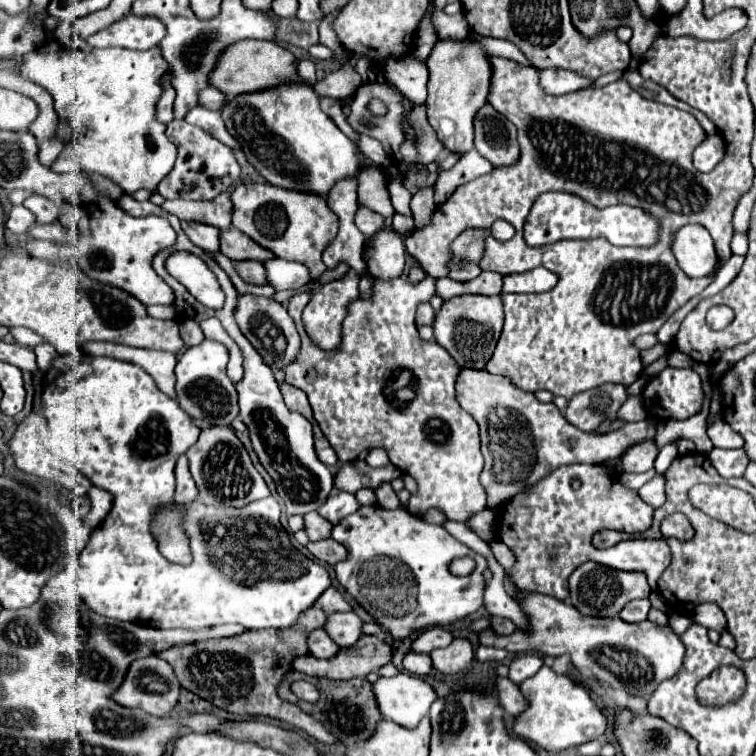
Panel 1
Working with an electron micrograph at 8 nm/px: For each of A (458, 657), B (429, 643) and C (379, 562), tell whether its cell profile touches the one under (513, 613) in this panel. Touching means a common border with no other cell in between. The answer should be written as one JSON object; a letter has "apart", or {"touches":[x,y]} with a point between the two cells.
{"A":"apart","B":"apart","C":{"touches":[482,596]}}

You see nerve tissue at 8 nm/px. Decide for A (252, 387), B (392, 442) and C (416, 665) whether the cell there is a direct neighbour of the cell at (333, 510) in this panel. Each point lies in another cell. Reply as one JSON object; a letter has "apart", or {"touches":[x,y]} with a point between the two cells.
{"A":{"touches":[325,501]},"B":"apart","C":"apart"}

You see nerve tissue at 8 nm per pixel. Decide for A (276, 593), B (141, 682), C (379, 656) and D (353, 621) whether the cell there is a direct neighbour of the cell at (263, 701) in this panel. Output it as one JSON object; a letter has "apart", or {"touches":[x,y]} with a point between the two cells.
{"A":{"touches":[294,621]},"B":{"touches":[171,669]},"C":{"touches":[295,656]},"D":{"touches":[335,612]}}

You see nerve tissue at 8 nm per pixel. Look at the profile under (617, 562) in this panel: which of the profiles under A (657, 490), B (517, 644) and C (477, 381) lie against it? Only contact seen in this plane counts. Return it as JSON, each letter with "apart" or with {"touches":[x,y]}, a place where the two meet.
{"A":{"touches":[645,500]},"B":{"touches":[540,594]},"C":{"touches":[556,469]}}

